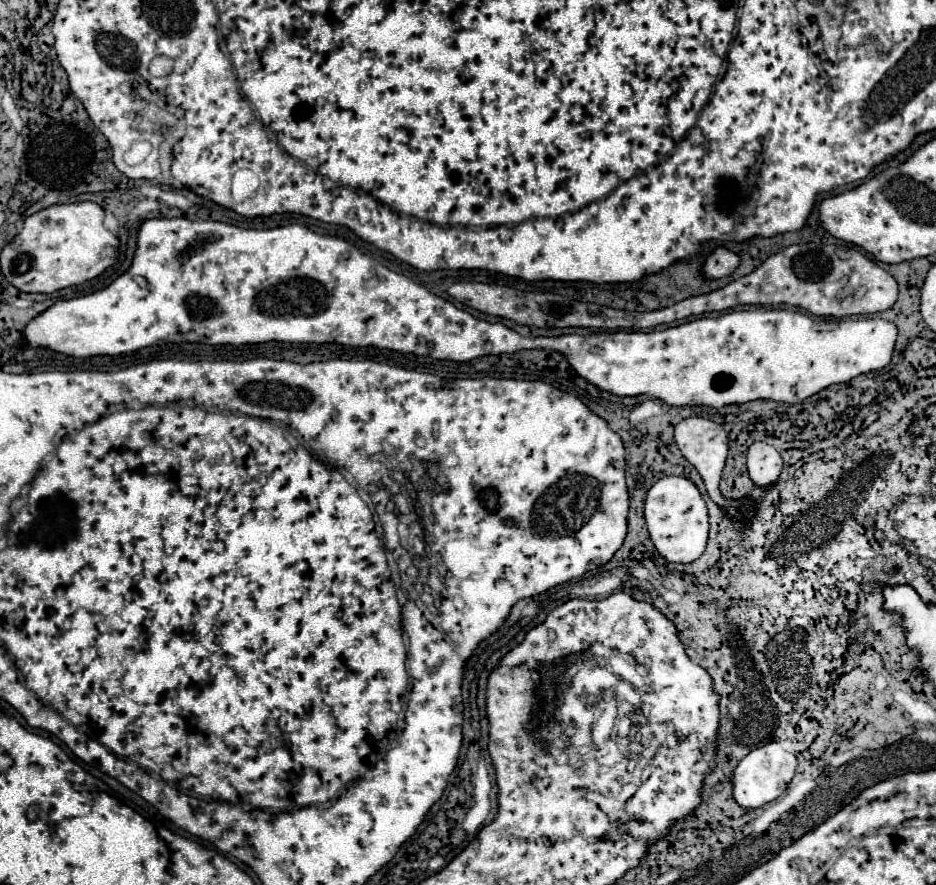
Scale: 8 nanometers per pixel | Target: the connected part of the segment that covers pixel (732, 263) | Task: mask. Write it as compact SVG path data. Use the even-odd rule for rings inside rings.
M717 247L715 251L711 251L703 265L701 265L701 275L705 279L721 279L721 277L727 277L731 275L741 263L741 257L725 247Z

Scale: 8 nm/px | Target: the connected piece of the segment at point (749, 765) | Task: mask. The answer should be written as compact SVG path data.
M767 743L763 747L753 749L749 755L745 755L739 761L739 765L735 767L735 773L731 777L733 799L745 809L757 809L757 807L763 807L771 801L775 801L777 797L783 795L789 781L793 779L795 765L797 765L795 755L785 751L781 747L781 743Z

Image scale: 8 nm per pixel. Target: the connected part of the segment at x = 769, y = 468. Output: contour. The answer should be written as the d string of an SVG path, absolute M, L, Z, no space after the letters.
M753 443L747 451L747 469L755 487L769 487L779 481L783 459L779 451L767 443Z

